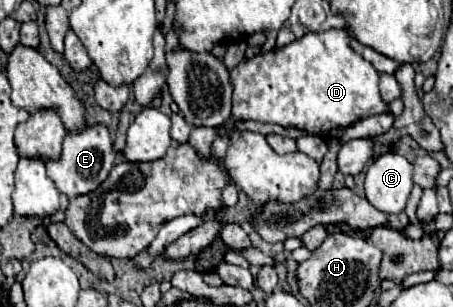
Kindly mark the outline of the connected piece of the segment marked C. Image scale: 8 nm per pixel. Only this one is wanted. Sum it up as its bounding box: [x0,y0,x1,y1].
[364,152,412,214]

